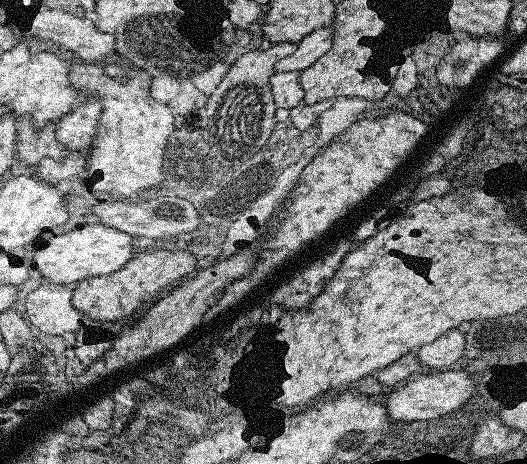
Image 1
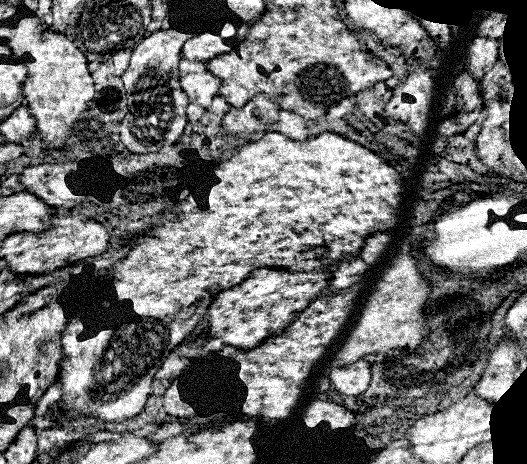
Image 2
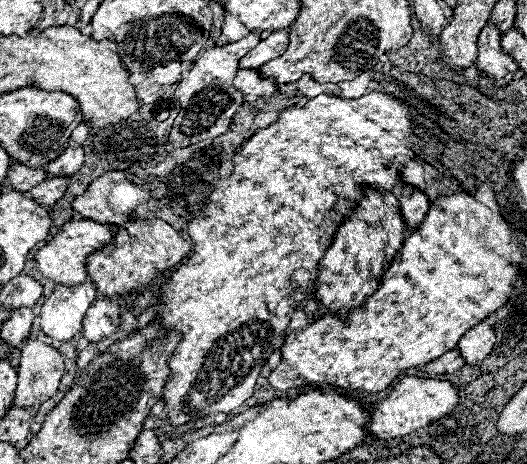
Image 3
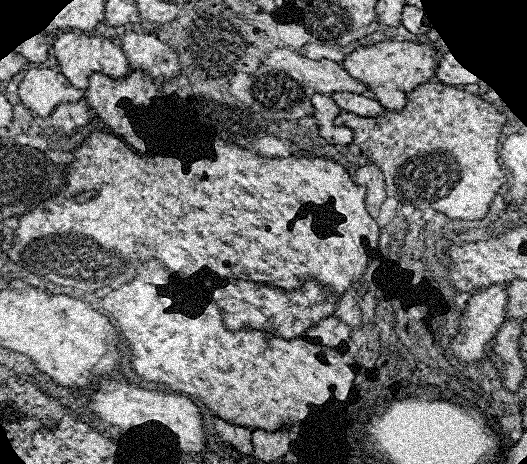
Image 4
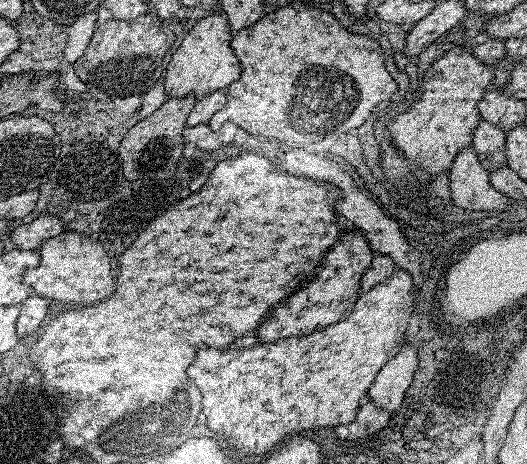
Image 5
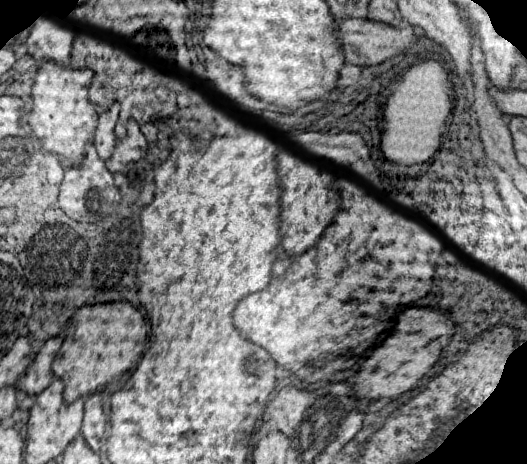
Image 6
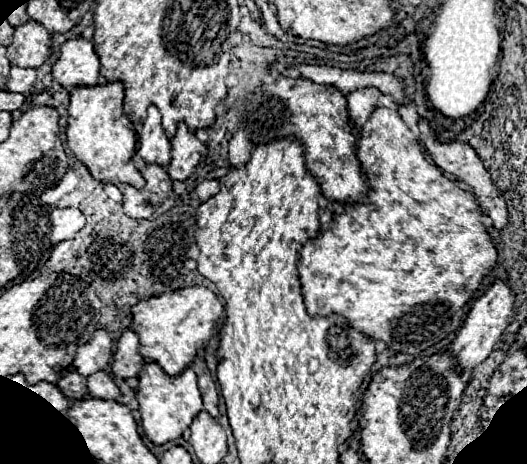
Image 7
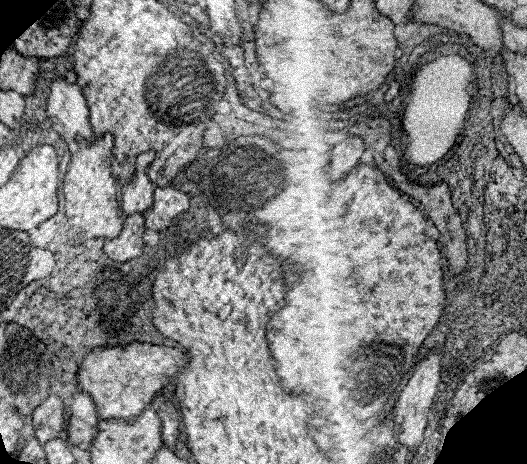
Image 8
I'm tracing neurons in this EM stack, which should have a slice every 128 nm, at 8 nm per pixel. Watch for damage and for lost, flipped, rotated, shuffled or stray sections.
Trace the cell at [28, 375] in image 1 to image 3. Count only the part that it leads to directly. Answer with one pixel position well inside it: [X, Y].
[15, 428]

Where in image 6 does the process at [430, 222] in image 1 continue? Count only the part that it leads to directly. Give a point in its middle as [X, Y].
[319, 315]

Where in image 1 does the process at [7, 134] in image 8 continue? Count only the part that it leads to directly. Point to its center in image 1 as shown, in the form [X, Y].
[242, 13]

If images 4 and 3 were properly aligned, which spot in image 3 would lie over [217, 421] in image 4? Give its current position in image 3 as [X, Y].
[427, 367]

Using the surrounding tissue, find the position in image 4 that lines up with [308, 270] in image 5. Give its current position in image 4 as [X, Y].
[292, 274]

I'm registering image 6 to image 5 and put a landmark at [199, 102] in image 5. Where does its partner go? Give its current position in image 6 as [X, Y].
[91, 127]

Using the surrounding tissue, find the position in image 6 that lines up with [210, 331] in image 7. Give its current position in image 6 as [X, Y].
[121, 352]

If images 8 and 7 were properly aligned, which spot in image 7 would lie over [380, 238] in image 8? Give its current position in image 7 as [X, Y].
[410, 200]

